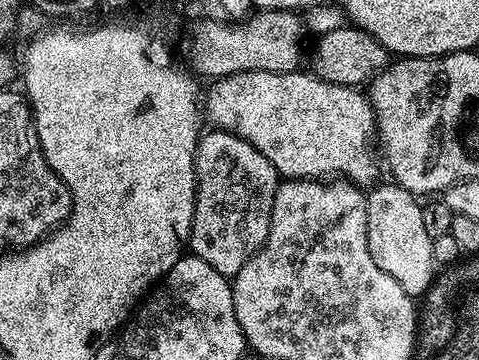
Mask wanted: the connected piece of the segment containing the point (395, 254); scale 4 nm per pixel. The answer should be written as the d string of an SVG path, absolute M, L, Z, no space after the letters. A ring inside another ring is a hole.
M394 183L383 184L378 184L366 194L369 255L373 255L373 263L377 263L385 275L393 275L393 279L401 283L402 289L412 299L419 299L430 288L437 272L433 238L429 231L425 231L423 205L420 198L408 189Z

